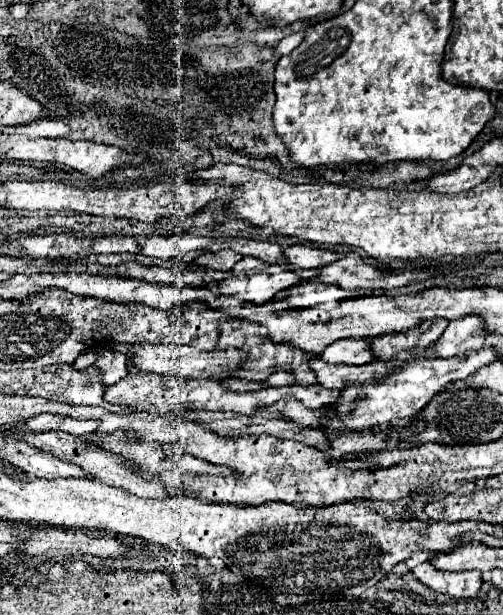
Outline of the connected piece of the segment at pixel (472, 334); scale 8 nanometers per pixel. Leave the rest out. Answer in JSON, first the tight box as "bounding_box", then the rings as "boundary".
{"bounding_box":[431,316,485,358],"boundary":[[[465,316],[449,322],[441,338],[431,346],[437,358],[465,358],[467,352],[481,348],[485,342],[485,328],[479,316]]]}

